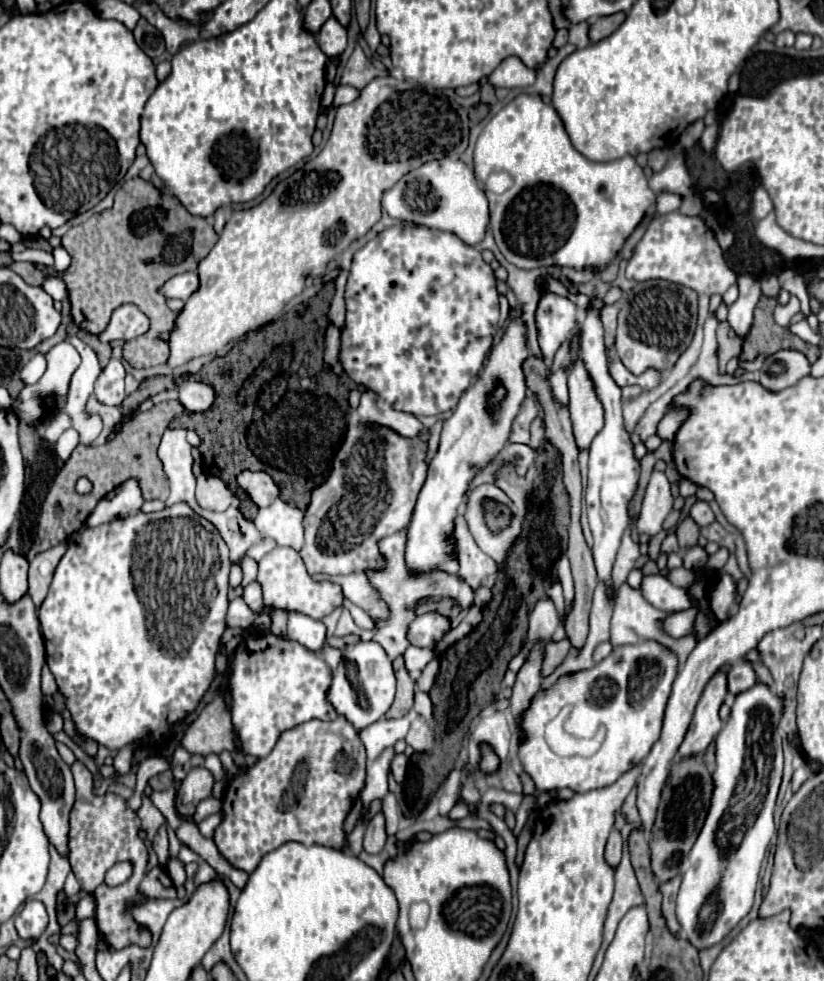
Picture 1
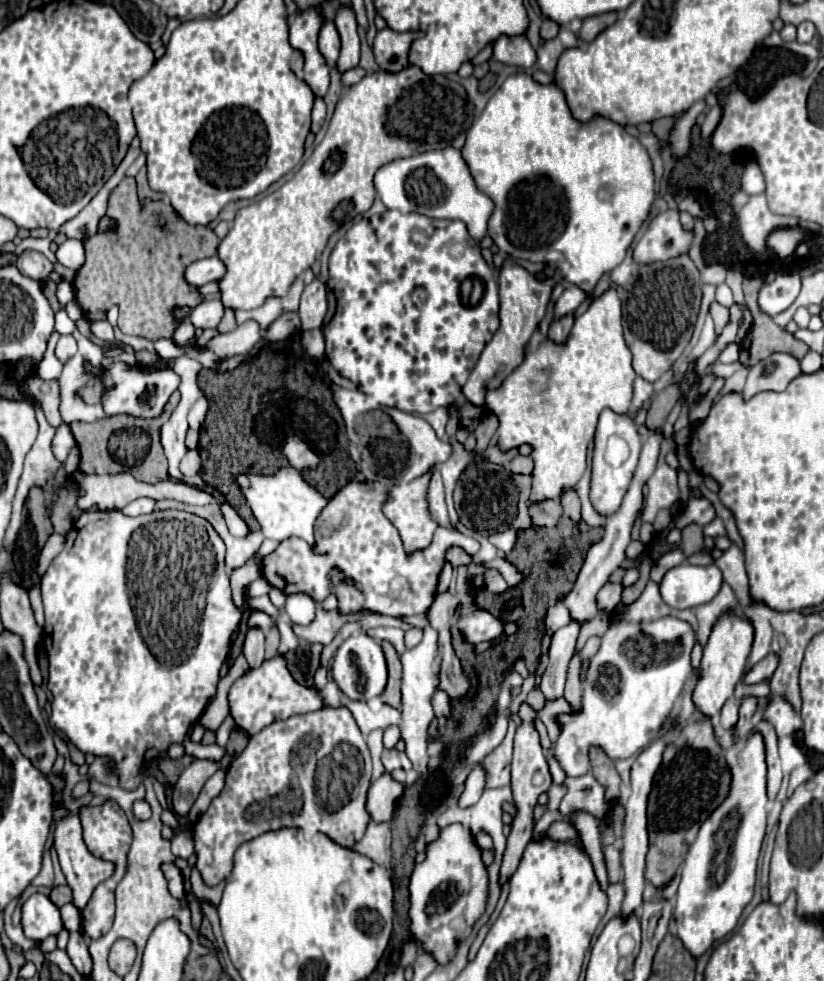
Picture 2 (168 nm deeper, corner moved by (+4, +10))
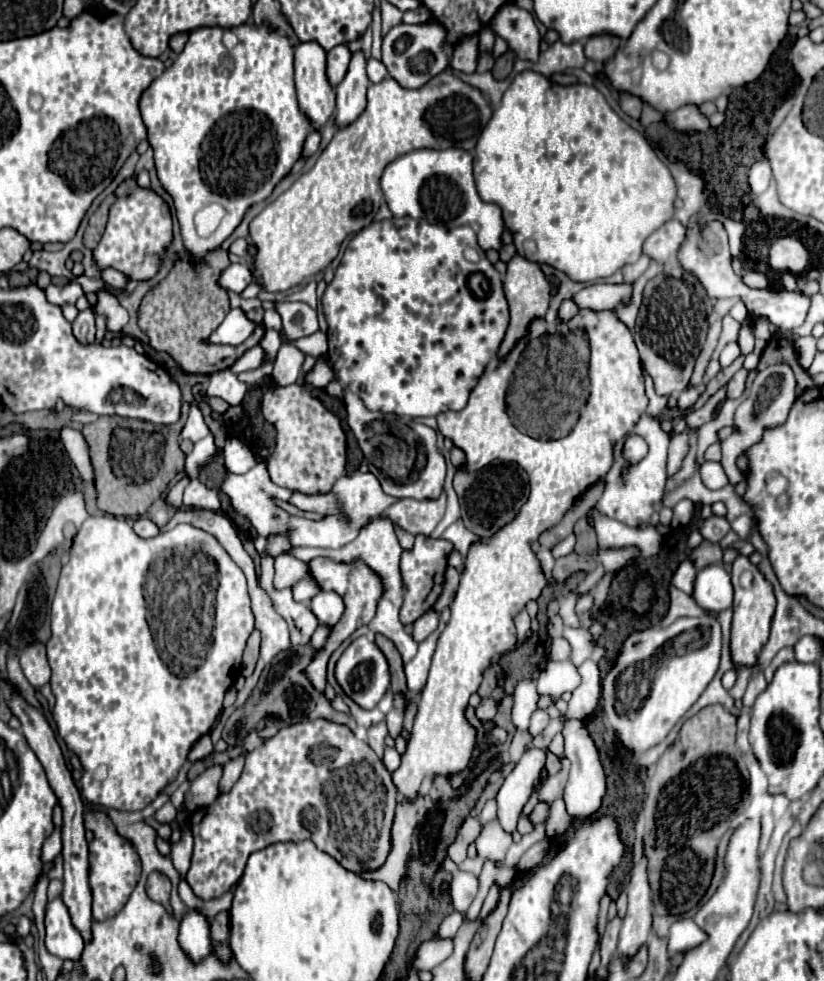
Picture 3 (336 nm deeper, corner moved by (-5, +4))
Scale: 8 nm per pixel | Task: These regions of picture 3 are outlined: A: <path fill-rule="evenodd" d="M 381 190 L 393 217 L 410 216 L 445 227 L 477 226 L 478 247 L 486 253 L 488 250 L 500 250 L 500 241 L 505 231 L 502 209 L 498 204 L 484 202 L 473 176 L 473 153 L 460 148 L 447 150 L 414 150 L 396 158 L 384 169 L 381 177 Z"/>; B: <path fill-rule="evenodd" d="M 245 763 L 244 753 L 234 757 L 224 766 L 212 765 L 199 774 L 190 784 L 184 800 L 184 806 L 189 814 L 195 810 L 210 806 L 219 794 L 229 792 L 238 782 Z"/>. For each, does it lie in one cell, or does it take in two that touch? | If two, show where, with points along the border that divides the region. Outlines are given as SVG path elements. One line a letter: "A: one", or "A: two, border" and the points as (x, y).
A: one
B: two, border (223, 766), (221, 778), (218, 782), (218, 789), (221, 792)

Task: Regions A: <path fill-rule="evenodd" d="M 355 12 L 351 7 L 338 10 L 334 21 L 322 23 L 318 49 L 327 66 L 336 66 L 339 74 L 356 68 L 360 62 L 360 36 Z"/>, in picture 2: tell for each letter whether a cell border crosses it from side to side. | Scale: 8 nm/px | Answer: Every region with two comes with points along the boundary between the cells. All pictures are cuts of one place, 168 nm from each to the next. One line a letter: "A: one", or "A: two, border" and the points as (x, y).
A: two, border (334, 21), (340, 39), (336, 65)

